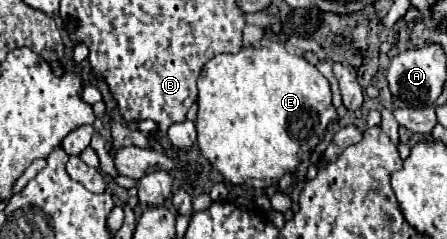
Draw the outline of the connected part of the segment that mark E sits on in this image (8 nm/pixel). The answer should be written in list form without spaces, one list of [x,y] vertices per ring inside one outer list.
[[[270,36],[260,40],[260,48],[244,46],[236,54],[214,56],[206,62],[198,78],[198,146],[224,180],[234,186],[268,188],[286,172],[294,172],[296,166],[308,158],[308,152],[318,146],[334,118],[336,108],[332,106],[330,82],[304,56],[290,54],[282,42]]]

